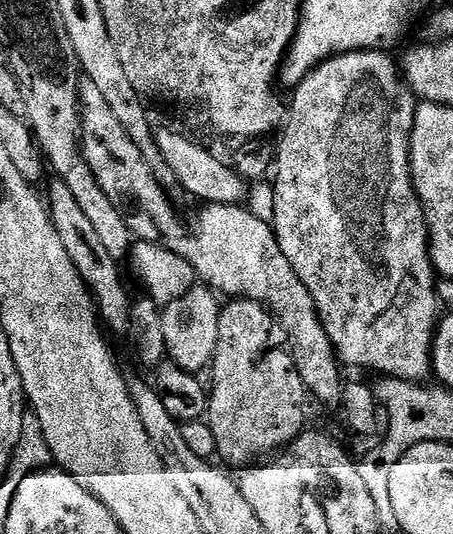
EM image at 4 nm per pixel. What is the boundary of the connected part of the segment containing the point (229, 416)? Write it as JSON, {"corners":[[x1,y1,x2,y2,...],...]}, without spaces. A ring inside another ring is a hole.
{"corners":[[231,299,222,306,217,327,217,351,209,366,210,373,205,420,213,427,218,456,224,457,229,464,247,467,260,459,270,458,286,449,304,432,303,404,309,401,309,394,304,389,301,375,291,358,291,350,285,344,282,325,263,305,256,301]]}

